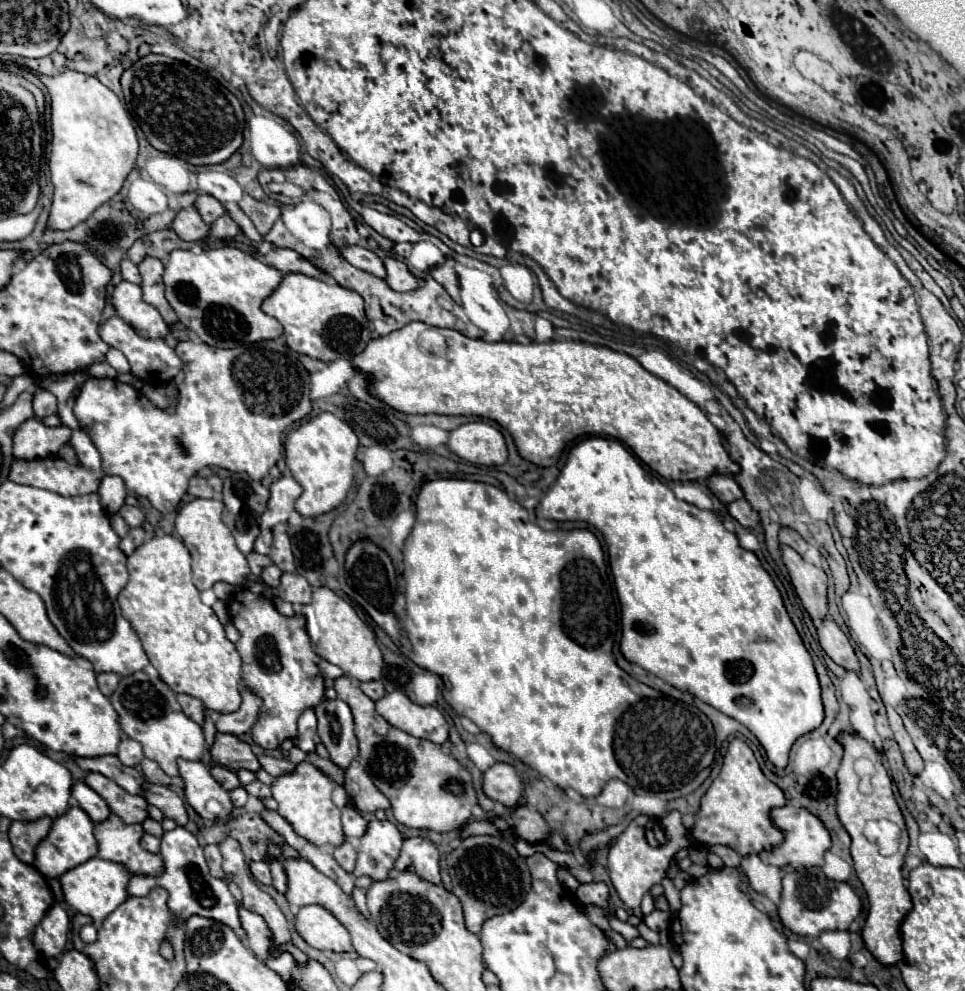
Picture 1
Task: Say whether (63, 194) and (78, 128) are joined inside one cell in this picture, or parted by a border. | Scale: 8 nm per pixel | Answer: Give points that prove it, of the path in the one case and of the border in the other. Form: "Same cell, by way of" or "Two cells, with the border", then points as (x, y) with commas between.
Same cell, by way of (74, 154)

